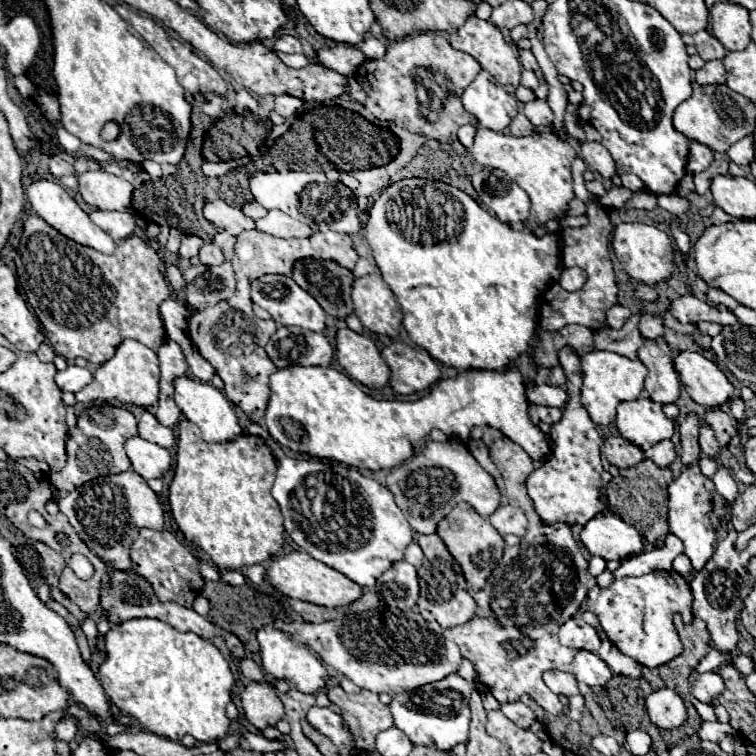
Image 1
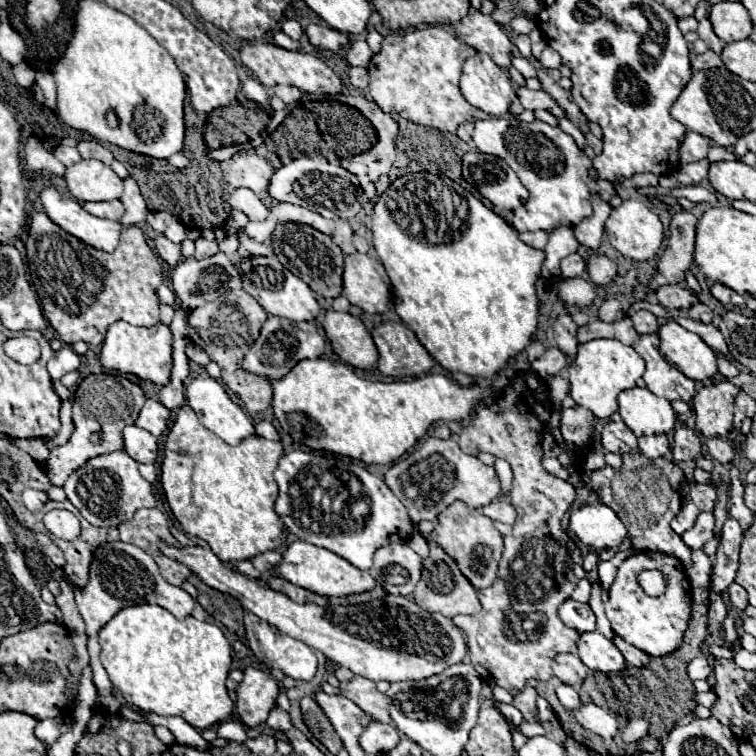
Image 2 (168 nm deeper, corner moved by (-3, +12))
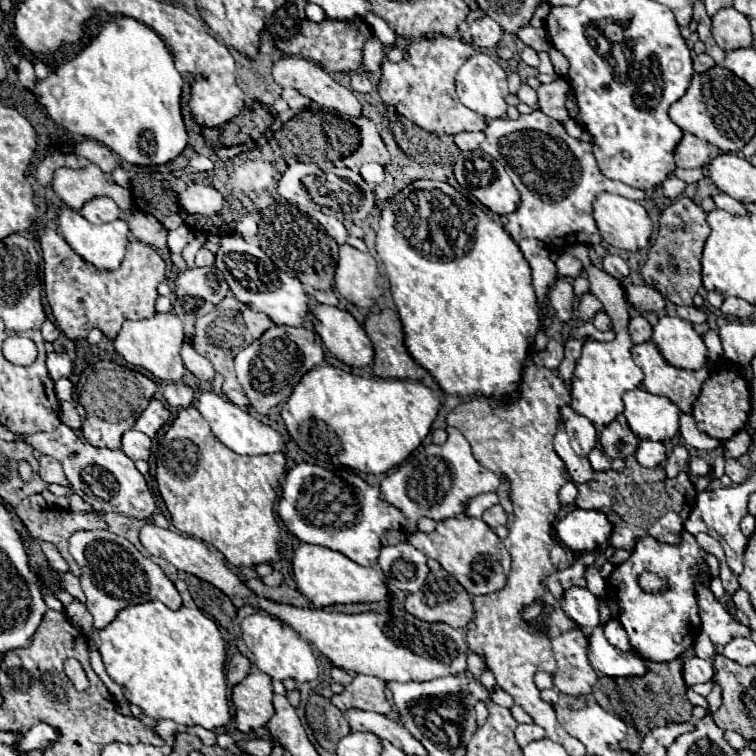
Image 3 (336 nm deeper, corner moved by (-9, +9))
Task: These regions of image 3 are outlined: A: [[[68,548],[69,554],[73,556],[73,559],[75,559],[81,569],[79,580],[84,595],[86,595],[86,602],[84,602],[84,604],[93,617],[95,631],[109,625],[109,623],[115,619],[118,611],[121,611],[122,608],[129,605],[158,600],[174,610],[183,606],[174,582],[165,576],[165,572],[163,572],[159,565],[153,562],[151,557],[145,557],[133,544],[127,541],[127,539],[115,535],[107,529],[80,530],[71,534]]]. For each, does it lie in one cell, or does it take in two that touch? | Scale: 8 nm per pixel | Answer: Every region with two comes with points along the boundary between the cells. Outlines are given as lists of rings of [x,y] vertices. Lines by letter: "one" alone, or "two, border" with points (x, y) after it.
A: one

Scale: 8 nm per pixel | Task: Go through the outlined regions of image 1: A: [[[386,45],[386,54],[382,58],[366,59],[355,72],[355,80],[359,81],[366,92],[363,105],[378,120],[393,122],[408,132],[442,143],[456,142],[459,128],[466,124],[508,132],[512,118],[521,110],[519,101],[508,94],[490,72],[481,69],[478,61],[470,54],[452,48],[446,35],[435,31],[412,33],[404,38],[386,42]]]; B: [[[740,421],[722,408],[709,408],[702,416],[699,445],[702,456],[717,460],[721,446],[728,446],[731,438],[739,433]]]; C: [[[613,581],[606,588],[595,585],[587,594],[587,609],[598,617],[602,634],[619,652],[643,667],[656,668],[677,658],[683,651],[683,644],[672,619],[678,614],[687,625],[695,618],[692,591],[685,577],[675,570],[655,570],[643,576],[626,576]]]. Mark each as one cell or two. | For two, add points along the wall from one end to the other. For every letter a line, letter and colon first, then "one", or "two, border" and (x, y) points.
A: two, border (481, 69), (463, 90), (460, 97), (462, 105), (475, 118), (478, 125)
B: two, border (701, 424), (705, 423), (713, 431), (715, 438), (721, 445)
C: one

